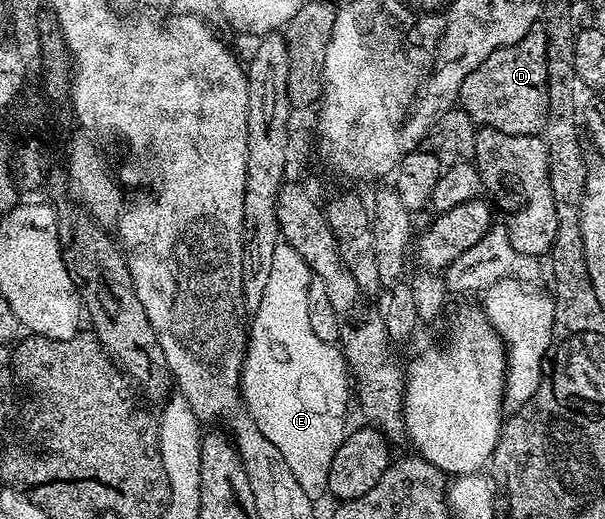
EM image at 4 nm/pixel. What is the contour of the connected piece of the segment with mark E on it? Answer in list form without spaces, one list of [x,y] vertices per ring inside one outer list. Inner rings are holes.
[[[279,244],[272,254],[272,266],[268,275],[267,287],[258,310],[253,311],[248,326],[246,360],[242,363],[241,391],[244,406],[255,424],[260,428],[284,456],[292,476],[304,488],[310,499],[318,500],[327,493],[328,468],[334,462],[334,454],[342,444],[347,433],[346,401],[352,398],[352,390],[346,387],[348,367],[342,351],[333,342],[320,340],[312,332],[312,323],[308,320],[308,292],[310,291],[310,265],[285,244]]]

